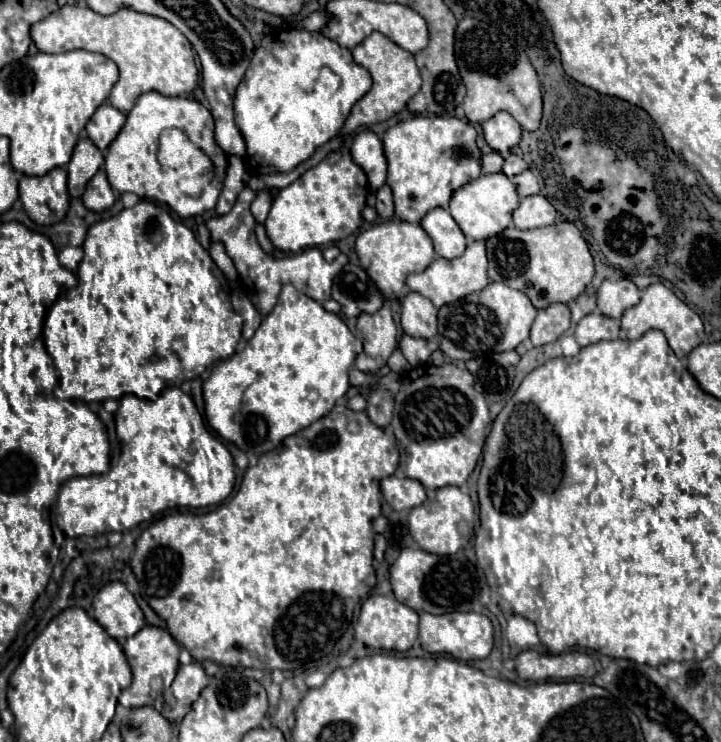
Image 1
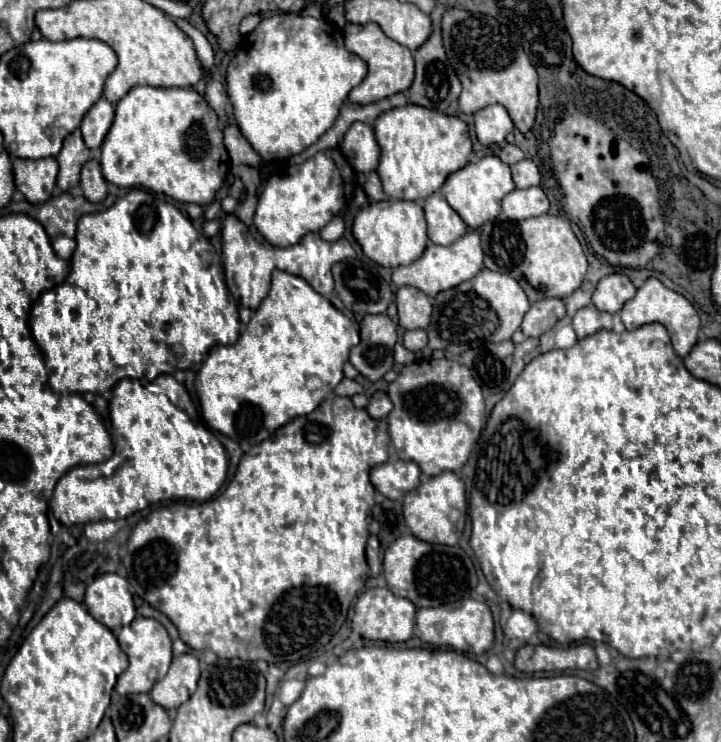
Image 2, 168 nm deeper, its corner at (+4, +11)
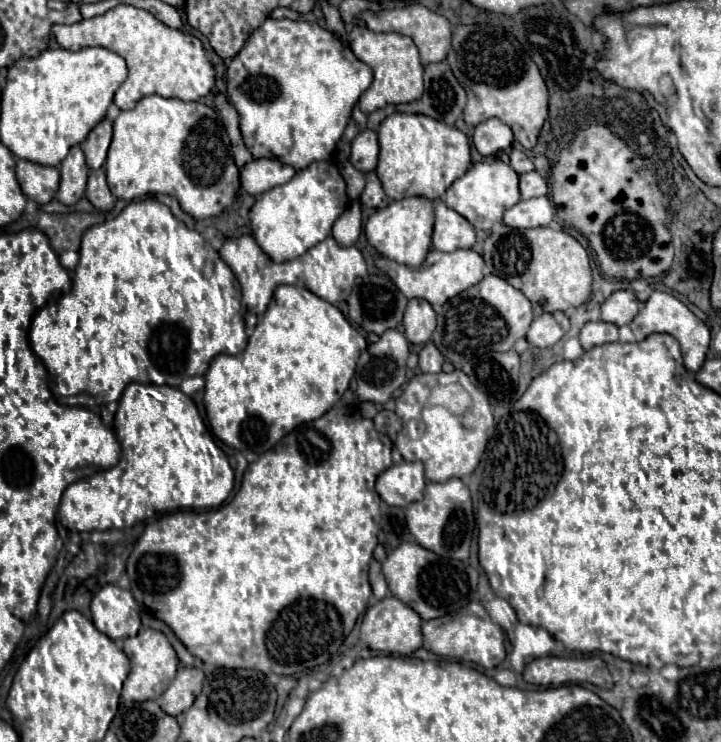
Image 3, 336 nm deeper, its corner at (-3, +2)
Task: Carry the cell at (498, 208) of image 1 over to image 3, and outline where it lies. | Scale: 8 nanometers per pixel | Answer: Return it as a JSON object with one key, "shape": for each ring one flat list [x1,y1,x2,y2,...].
{"shape":[[484,160,472,164,468,172,452,182,452,186,446,190,446,204,462,214,476,230,490,230,496,222,502,222,504,210,512,208,518,200,518,174,512,170,510,164,502,160]]}

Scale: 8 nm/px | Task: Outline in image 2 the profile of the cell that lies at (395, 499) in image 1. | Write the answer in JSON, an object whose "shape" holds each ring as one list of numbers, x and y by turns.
{"shape":[[413,461,383,463,371,469,371,483,389,499,403,499,405,493,417,489,421,471]]}

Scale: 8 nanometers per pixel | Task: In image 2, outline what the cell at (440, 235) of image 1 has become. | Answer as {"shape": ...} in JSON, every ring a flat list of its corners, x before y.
{"shape":[[433,193,431,197,427,197,423,201,423,211,429,227,427,233,433,243,447,247,467,233,467,225,449,207,449,203,441,193]]}

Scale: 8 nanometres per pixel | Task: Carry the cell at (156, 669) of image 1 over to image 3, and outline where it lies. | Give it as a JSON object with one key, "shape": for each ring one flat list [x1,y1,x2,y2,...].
{"shape":[[140,630,134,638,126,638,124,640,124,654,130,658,132,670,128,674,128,678,124,680,120,695,120,706,132,706,136,702,144,702,146,700,154,700,158,698,172,682,172,678,176,676,178,670,178,658,174,648,170,646,168,638,158,632,158,630]]}

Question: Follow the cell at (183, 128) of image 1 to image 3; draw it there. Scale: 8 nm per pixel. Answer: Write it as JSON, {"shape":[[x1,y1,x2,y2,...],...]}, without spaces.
{"shape":[[144,96,132,110,122,110,114,120,114,138,106,158,108,186,116,198,134,200,146,194,170,194,180,202,180,208,194,216,194,220,206,220,218,216,234,202,236,186,240,184,240,172,234,164,230,150,230,138,220,116,202,102,184,102,178,98]]}

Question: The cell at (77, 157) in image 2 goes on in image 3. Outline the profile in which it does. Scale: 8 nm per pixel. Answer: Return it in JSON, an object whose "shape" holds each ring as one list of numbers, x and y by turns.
{"shape":[[72,146,68,156,60,164,60,188,56,198,66,206,76,204,84,196,86,178,88,178,88,166,84,154,80,146]]}

